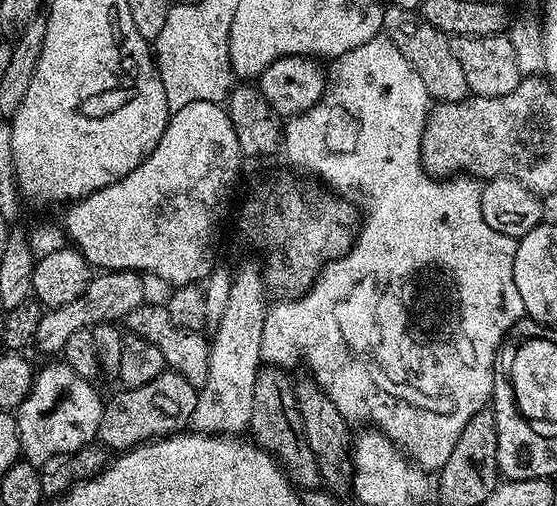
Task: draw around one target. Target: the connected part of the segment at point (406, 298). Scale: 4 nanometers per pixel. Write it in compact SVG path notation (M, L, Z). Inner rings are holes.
M382 33L382 34L380 34L380 35L377 35L377 36L376 36L376 37L374 37L374 39L372 39L372 40L371 40L371 41L367 41L367 42L366 42L366 43L364 43L364 44L363 44L363 45L359 45L359 49L351 49L351 50L350 50L350 51L348 51L348 52L347 52L347 53L343 53L343 54L342 54L342 55L341 55L341 56L340 56L340 57L338 57L338 58L337 58L337 59L334 59L334 60L332 60L332 63L331 63L331 66L330 66L330 67L329 67L329 68L328 68L328 71L327 71L327 86L326 86L326 89L325 89L325 93L324 93L324 95L322 95L322 96L321 96L321 100L320 100L320 101L319 101L319 102L318 102L318 103L317 103L317 104L316 104L316 105L314 105L314 106L313 106L313 107L312 107L312 108L311 108L311 109L307 109L307 110L306 110L306 111L304 111L304 112L303 112L303 114L301 114L301 115L295 115L295 116L292 116L292 118L290 118L290 119L289 119L289 120L288 120L288 122L286 122L286 123L285 123L285 124L284 124L284 127L283 127L283 155L284 155L284 151L285 151L285 159L286 159L286 161L287 161L287 162L289 162L289 163L290 163L290 165L291 165L291 166L293 166L293 167L298 167L298 169L299 169L299 170L301 170L301 171L306 171L306 173L307 173L307 174L309 174L309 175L318 175L318 177L319 177L319 178L321 178L321 179L322 179L322 181L323 181L323 182L325 182L325 183L326 183L326 185L327 185L327 186L329 186L329 187L326 187L326 188L329 188L329 189L332 189L332 190L333 190L333 191L334 191L334 192L337 192L337 193L340 193L340 194L341 194L341 195L342 195L342 196L345 196L345 197L354 197L354 196L353 196L353 195L361 195L361 203L360 203L360 202L359 202L359 207L360 207L360 210L361 210L361 211L362 211L362 212L363 212L363 222L362 222L362 223L361 223L361 224L360 224L360 227L359 227L359 230L358 230L358 233L357 233L357 238L356 238L356 239L354 239L354 240L353 240L353 248L351 248L351 249L350 249L350 250L349 250L349 251L348 251L348 252L347 252L347 253L346 253L346 254L345 254L345 255L340 255L340 256L339 256L339 257L338 257L338 259L332 259L332 260L331 260L331 262L330 262L330 263L326 263L326 265L325 265L325 268L323 268L323 269L322 269L322 270L321 270L321 274L320 274L320 275L318 275L318 277L317 277L317 279L316 279L316 281L314 281L314 282L313 282L313 286L312 286L312 287L310 287L310 288L309 288L309 290L308 290L308 291L306 291L306 292L305 292L305 294L303 294L303 295L299 295L299 296L296 296L296 297L289 297L289 298L286 298L286 299L285 299L285 300L284 300L284 301L285 301L285 302L286 302L286 303L277 303L277 304L275 304L275 305L274 305L274 307L273 307L273 304L272 304L272 306L270 306L270 307L269 307L269 308L268 308L268 310L266 310L266 312L265 312L265 320L264 320L264 321L263 321L263 343L262 343L262 345L261 345L261 357L262 357L262 360L264 360L264 362L265 362L265 363L266 363L266 364L269 364L269 365L272 365L272 366L275 366L275 367L280 367L280 368L282 368L282 369L290 369L290 368L289 368L289 367L293 367L293 366L295 366L295 365L296 365L296 363L297 363L297 362L299 362L299 361L300 361L300 359L302 359L302 361L303 361L303 362L305 362L305 363L306 363L306 365L307 365L307 366L309 366L309 371L308 371L308 374L309 374L309 375L310 375L310 376L311 376L311 378L313 378L313 380L315 380L315 381L316 381L316 383L317 383L317 384L318 384L318 385L319 385L319 386L320 386L320 387L321 387L321 388L322 388L322 389L324 389L324 391L325 391L325 392L326 392L326 393L327 393L327 397L331 397L331 401L335 401L335 405L336 405L336 406L337 406L337 408L338 408L338 409L339 409L339 413L343 413L343 417L344 417L344 418L345 418L345 419L348 419L348 420L349 420L349 422L350 422L350 424L353 424L353 425L357 425L357 423L361 423L361 424L359 424L359 425L372 425L372 426L373 426L373 427L374 427L374 428L376 428L376 429L377 429L377 430L379 430L379 431L382 431L382 433L384 433L384 434L385 434L385 435L386 435L386 436L387 436L387 437L388 437L388 438L389 438L389 439L390 439L390 440L391 440L391 441L392 441L392 442L393 442L393 443L396 443L396 444L397 444L397 446L398 446L398 447L399 447L399 448L400 448L400 449L401 449L401 451L403 451L403 452L404 452L404 453L405 453L405 455L406 455L406 456L408 456L408 458L409 458L409 459L410 459L410 460L412 460L412 462L413 462L413 463L414 463L414 464L417 464L417 465L419 465L419 467L421 467L421 468L423 468L423 469L424 469L424 470L425 470L425 471L426 471L426 472L429 472L429 473L433 473L433 472L436 472L436 471L437 471L437 470L438 470L438 469L440 469L440 468L441 468L441 467L442 467L442 466L443 466L443 465L447 465L447 457L451 457L451 452L453 452L453 451L454 451L454 450L455 450L455 441L459 441L459 433L463 433L463 425L467 425L467 421L471 421L471 417L475 417L475 413L479 413L479 412L480 412L480 411L483 411L483 410L486 410L486 407L487 407L487 404L488 404L488 403L489 403L489 402L490 402L490 400L492 400L492 398L493 398L493 367L494 367L494 366L495 366L495 364L497 364L497 353L498 353L498 350L499 350L499 348L500 348L500 346L501 346L501 344L502 344L502 343L504 343L504 341L505 341L505 336L506 336L506 335L508 335L508 334L509 334L509 330L510 330L510 329L511 329L511 328L513 328L513 327L514 327L514 325L515 325L515 324L517 324L517 323L519 323L519 322L521 322L521 320L522 320L522 318L523 318L523 316L524 316L524 315L525 315L525 310L524 310L524 309L523 309L523 301L522 301L522 300L521 300L521 298L519 298L519 288L517 288L517 287L516 287L516 285L515 285L515 249L516 249L516 248L517 248L517 240L516 240L516 239L512 239L512 238L511 238L511 237L507 237L507 236L506 236L506 235L504 235L504 234L503 234L503 233L495 233L495 229L491 229L491 225L487 225L487 221L483 221L483 209L482 209L482 208L481 208L481 189L482 189L482 186L483 186L483 183L482 183L482 180L479 180L479 179L474 179L474 178L473 178L473 176L472 176L472 175L467 175L467 174L464 174L464 173L462 173L462 174L460 174L460 175L455 175L455 176L452 176L452 177L438 177L438 176L437 176L437 175L436 175L436 174L433 174L433 173L430 173L430 172L428 172L428 171L426 171L426 170L425 170L425 164L424 164L424 162L423 162L423 160L422 160L422 158L421 158L421 138L423 138L423 136L425 136L425 122L426 122L426 121L428 121L428 120L429 120L429 112L430 112L430 110L431 110L431 100L430 100L430 97L429 97L429 94L428 94L428 93L427 93L427 85L423 85L423 81L422 81L422 80L421 80L421 79L420 79L420 78L419 78L419 73L415 73L415 69L414 69L414 68L413 68L413 66L412 66L412 65L411 65L411 61L407 61L407 57L403 57L403 53L399 53L399 49L398 49L398 48L397 48L397 46L395 46L395 44L394 44L394 43L392 43L392 42L391 42L391 40L390 40L390 39L389 39L389 37L388 37L388 35L386 35L386 34L384 34L384 33Z

